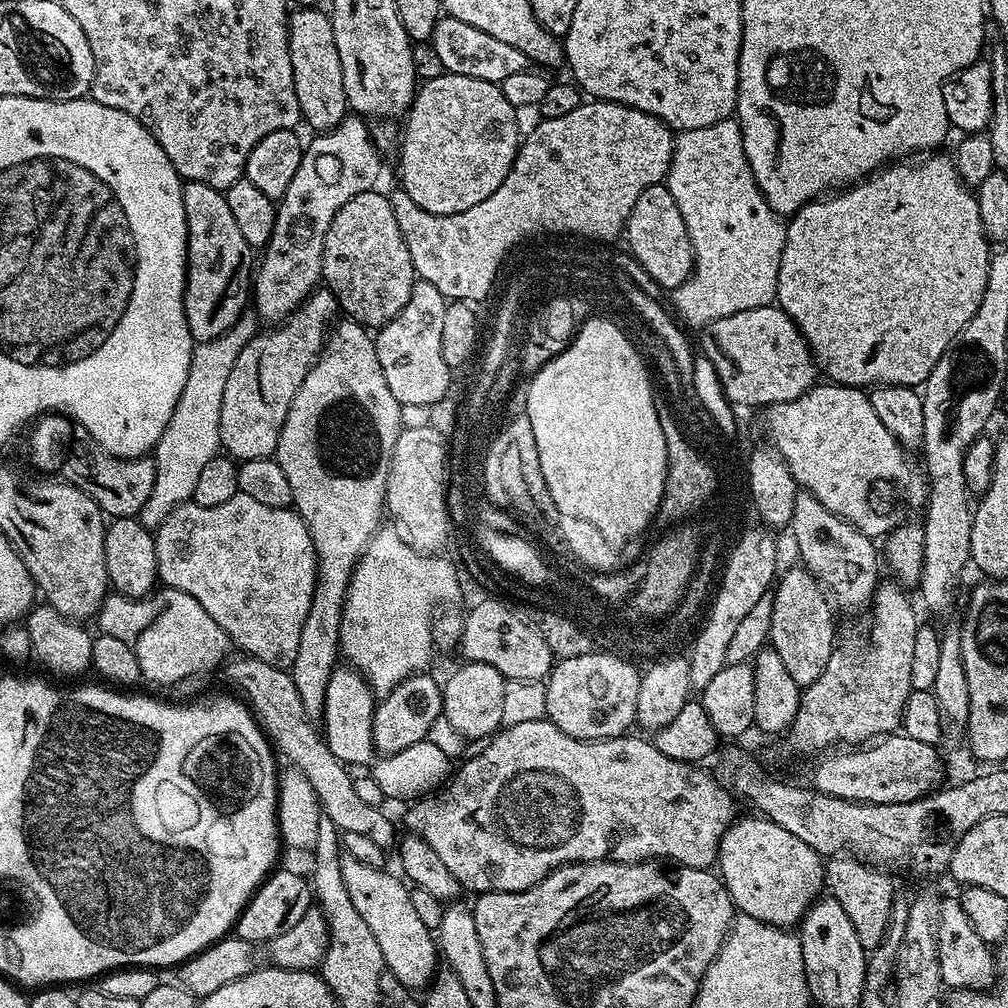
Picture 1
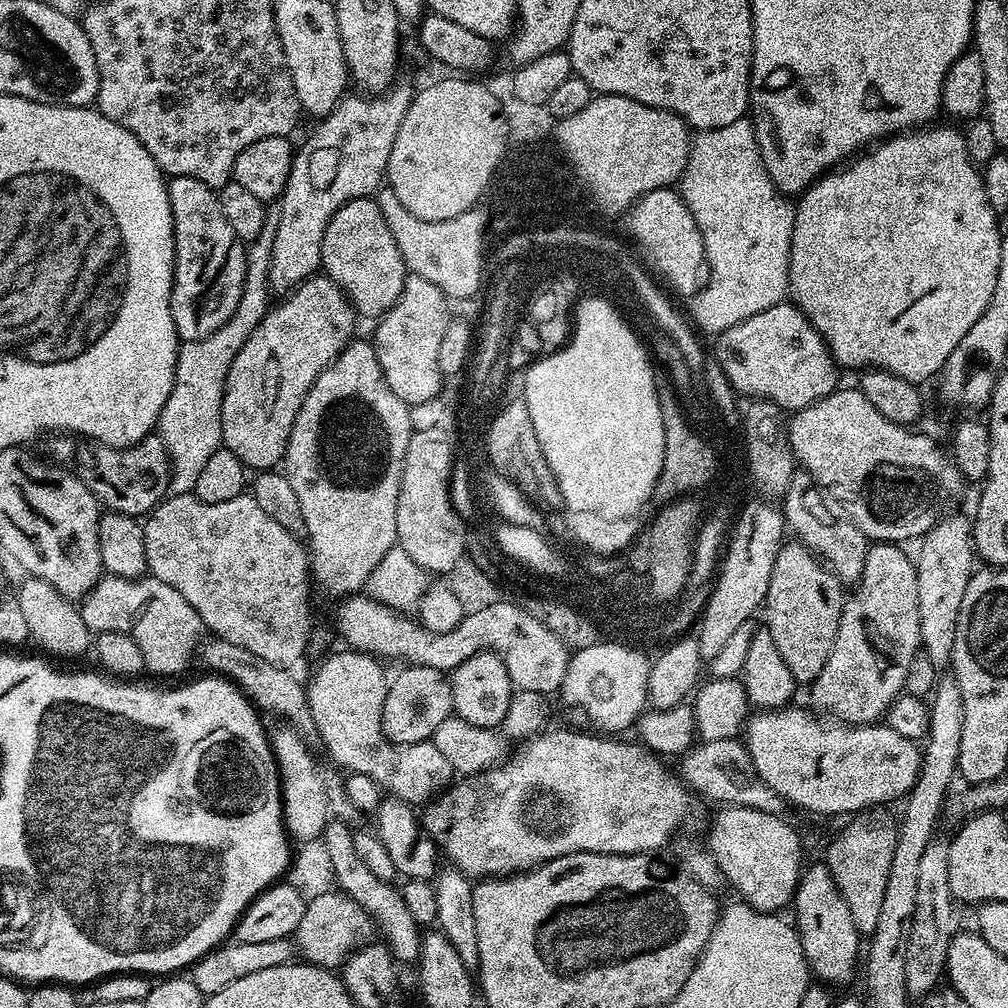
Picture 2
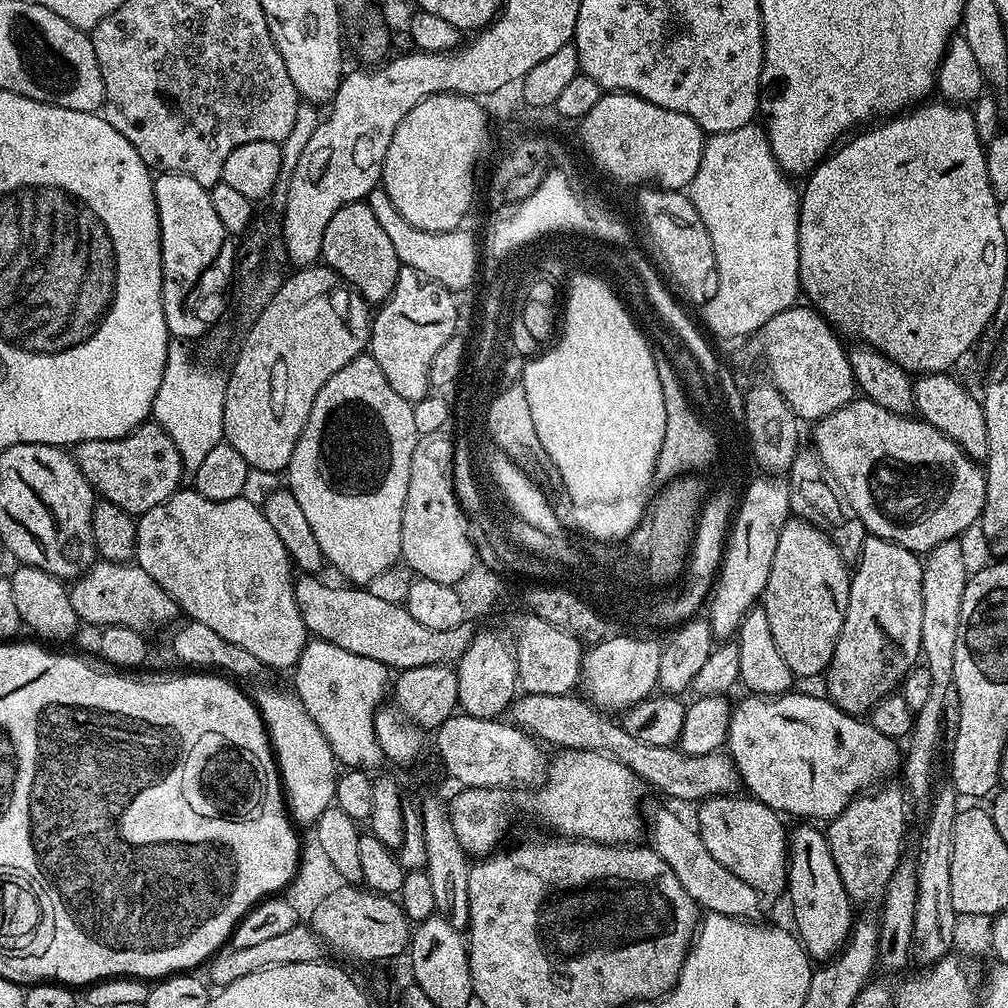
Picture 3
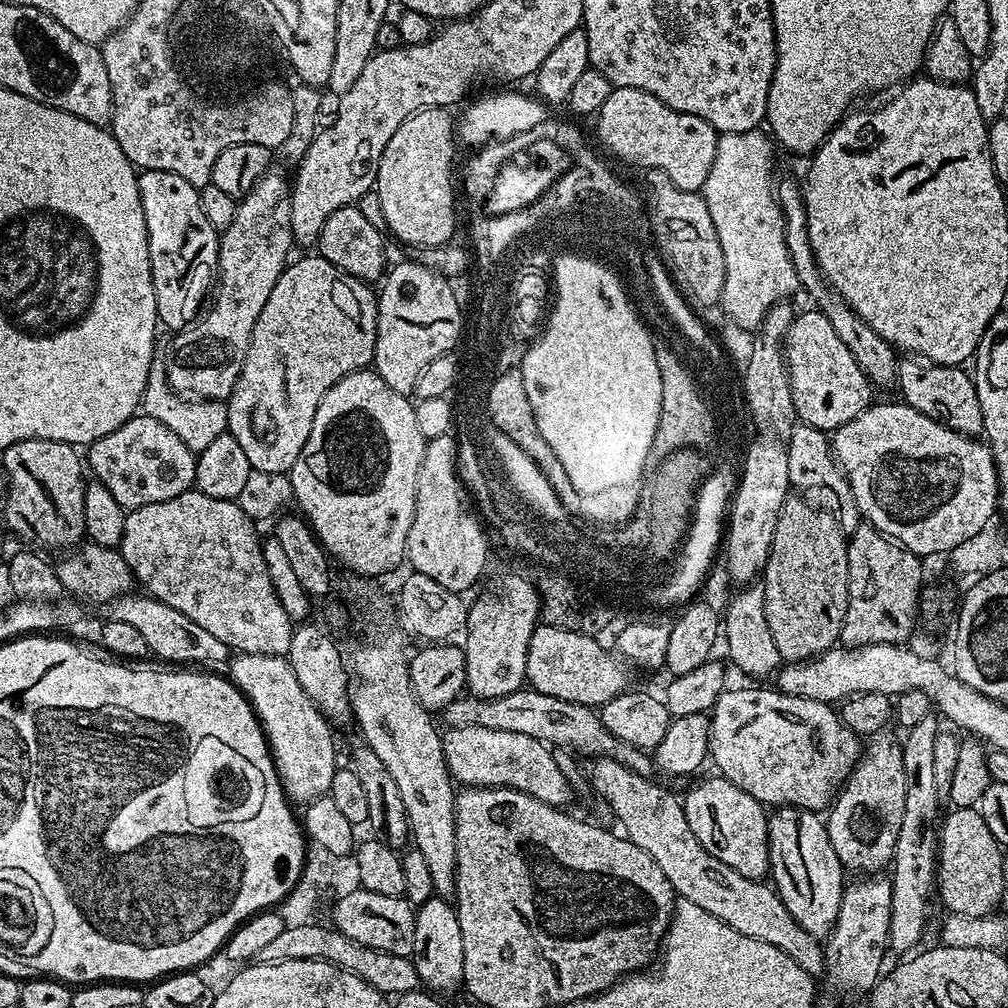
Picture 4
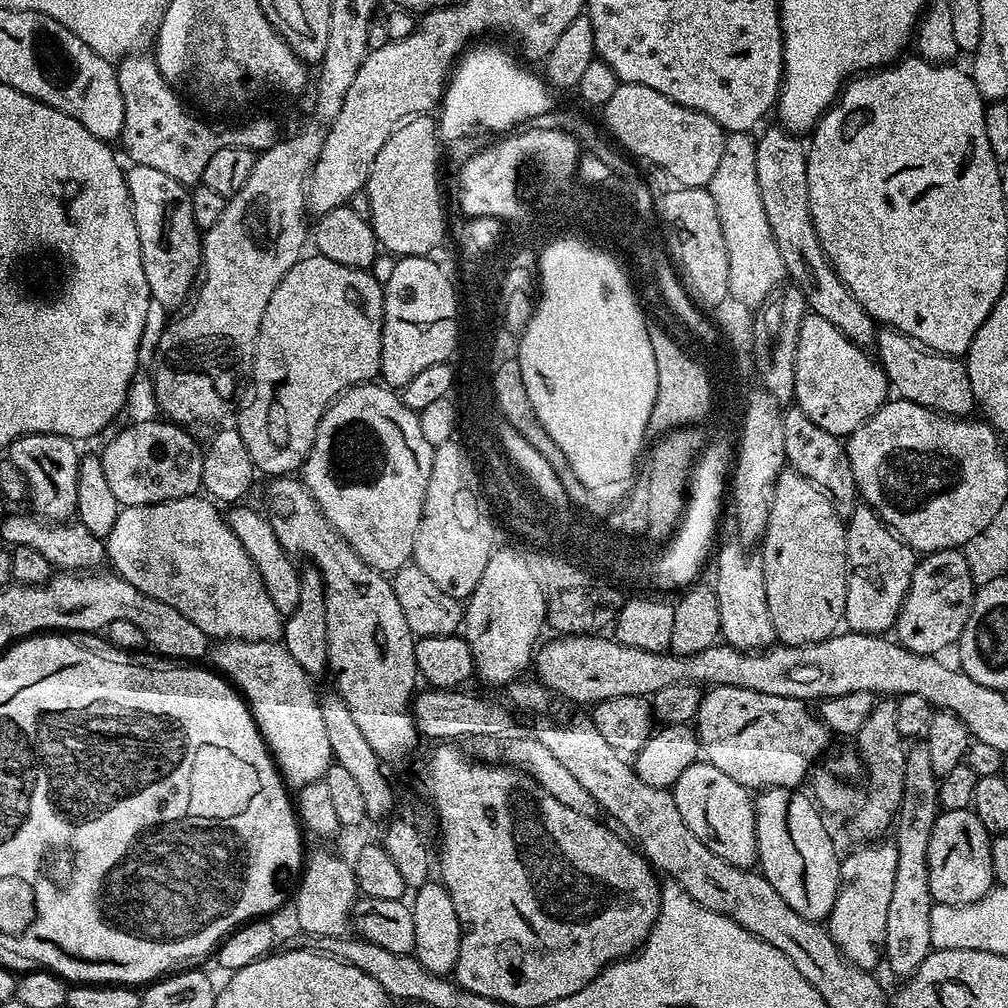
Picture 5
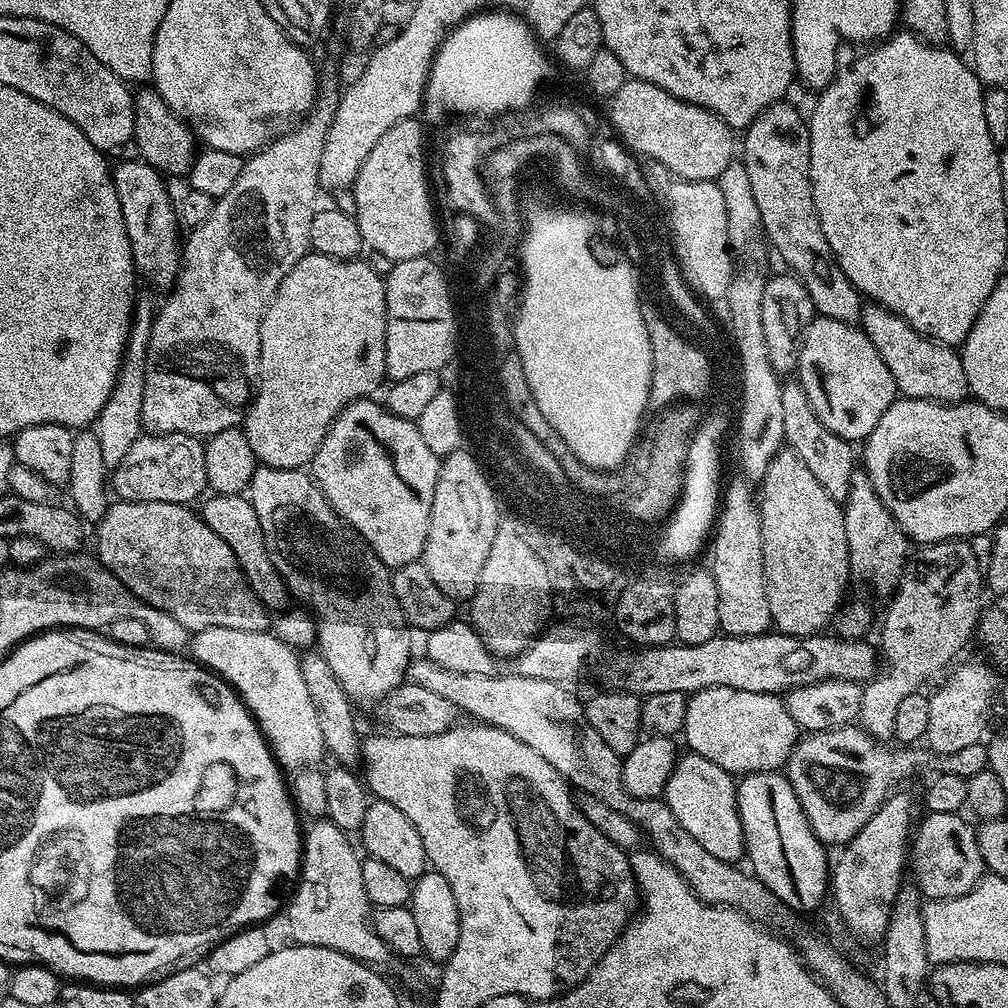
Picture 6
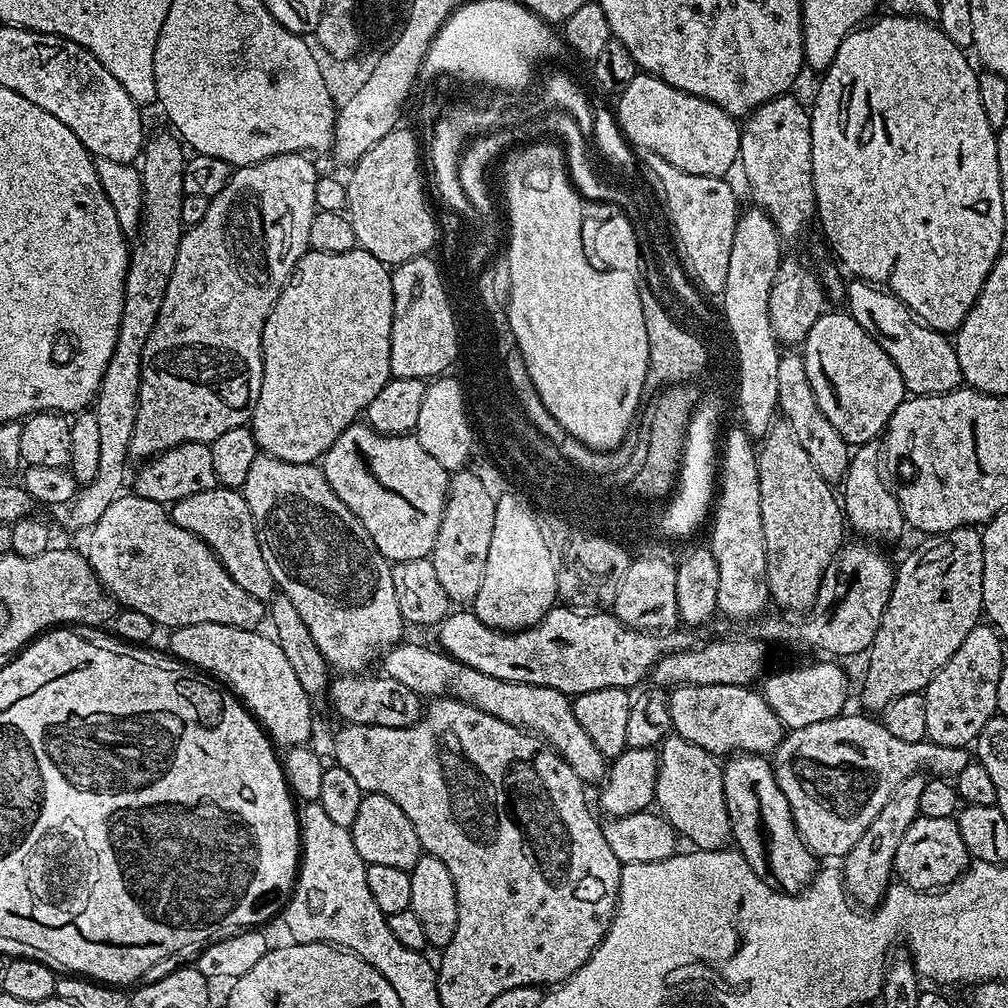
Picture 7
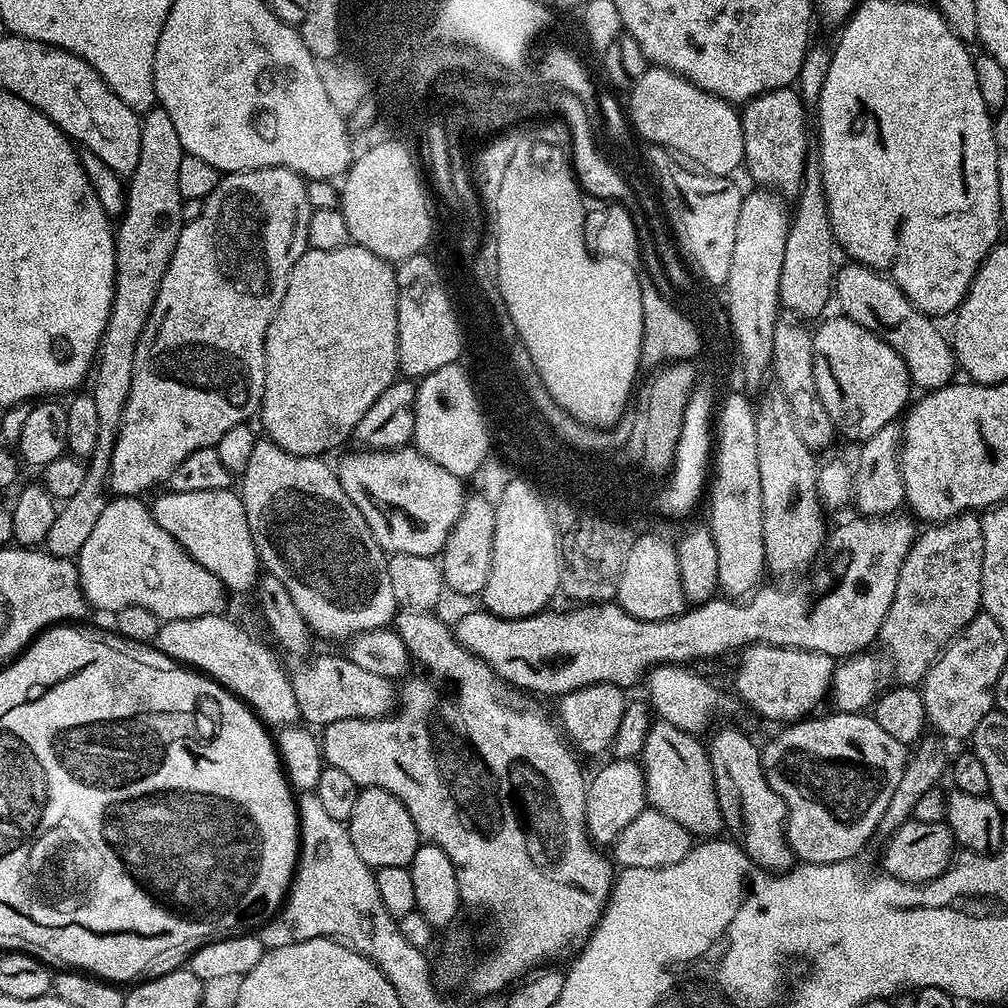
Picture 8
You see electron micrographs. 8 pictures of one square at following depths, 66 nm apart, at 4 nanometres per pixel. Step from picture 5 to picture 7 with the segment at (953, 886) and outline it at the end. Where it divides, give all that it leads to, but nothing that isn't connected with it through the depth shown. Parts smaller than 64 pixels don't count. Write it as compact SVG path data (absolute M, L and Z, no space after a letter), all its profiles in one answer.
M919 815L914 822L910 822L910 830L898 842L898 854L894 854L894 872L899 883L905 884L914 892L930 892L945 888L947 884L953 884L970 866L970 857L966 850L966 842L962 842L962 830L958 830L955 819L926 818Z

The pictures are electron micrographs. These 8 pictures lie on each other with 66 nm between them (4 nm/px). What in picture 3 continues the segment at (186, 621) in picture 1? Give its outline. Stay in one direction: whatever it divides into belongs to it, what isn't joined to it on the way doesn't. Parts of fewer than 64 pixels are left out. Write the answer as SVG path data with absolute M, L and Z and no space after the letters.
M97 559L68 588L70 606L74 606L77 621L99 626L126 626L130 630L151 633L151 628L168 624L178 616L176 604L135 562L119 564L113 560Z

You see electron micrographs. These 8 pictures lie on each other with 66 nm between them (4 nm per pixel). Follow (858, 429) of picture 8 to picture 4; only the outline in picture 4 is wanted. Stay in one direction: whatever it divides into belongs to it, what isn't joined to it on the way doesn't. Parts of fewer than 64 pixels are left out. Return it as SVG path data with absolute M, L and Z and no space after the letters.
M819 310L795 317L784 336L784 359L788 362L788 382L797 417L803 423L833 433L850 418L862 414L873 403L874 385L862 374L862 366L854 362L854 354L846 350L846 342L834 334L834 326Z

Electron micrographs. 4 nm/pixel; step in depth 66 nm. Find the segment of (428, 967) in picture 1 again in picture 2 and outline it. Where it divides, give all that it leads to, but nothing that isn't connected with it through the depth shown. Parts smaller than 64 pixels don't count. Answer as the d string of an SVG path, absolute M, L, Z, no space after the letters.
M335 818L329 819L327 826L324 827L322 841L325 844L327 853L330 854L335 887L350 898L354 898L354 902L358 902L358 906L362 906L368 911L369 916L374 921L375 927L379 931L380 928L384 931L384 937L382 937L383 943L397 961L419 961L422 928L407 910L401 889L395 883L375 876L363 864L362 858L358 858L358 854L354 851L354 846L352 845L352 832L349 825Z

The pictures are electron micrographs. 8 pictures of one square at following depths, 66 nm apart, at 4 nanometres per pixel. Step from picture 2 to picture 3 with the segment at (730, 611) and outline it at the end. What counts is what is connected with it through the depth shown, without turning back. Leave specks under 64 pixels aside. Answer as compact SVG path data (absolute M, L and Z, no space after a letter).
M760 474L757 480L751 480L747 481L735 509L718 575L706 604L706 619L716 638L735 637L744 615L763 597L770 578L770 562L774 562L774 549L778 546L778 534L790 519L788 486L784 480L772 474Z

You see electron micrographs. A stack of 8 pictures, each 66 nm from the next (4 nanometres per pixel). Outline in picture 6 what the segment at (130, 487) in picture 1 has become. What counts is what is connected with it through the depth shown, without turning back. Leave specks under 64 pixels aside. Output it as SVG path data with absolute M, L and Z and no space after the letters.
M177 432L143 433L138 437L117 468L113 469L111 477L113 493L121 501L130 502L170 502L171 504L193 503L203 491L207 491L206 458L204 444L199 437L178 434Z

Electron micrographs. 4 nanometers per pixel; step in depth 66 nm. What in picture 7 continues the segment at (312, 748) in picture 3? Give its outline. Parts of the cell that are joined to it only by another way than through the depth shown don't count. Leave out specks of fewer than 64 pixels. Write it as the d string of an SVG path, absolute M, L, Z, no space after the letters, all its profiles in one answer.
M195 624L177 628L169 636L172 637L168 644L180 659L177 661L195 665L227 685L277 745L304 746L311 741L308 739L312 736L313 701L306 690L302 690L294 666L290 666L286 654L271 635L263 636L260 630L225 624Z

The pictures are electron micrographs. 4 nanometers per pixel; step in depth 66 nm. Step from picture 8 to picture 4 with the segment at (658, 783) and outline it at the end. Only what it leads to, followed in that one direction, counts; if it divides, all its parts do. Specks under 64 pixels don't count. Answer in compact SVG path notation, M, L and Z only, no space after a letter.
M712 774L709 780L702 780L688 793L683 793L682 803L684 817L690 822L690 830L694 830L694 838L698 838L718 862L726 862L730 870L738 870L738 874L751 880L764 880L769 875L769 813L765 805L719 774Z

